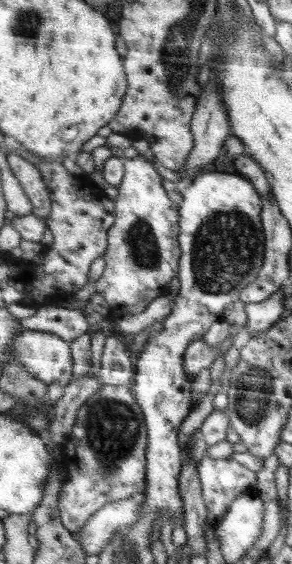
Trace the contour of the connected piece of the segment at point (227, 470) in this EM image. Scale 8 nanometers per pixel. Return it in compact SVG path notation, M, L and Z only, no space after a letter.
M205 454L197 462L197 471L207 516L213 523L226 514L232 499L257 484L257 472L230 457L214 460Z

